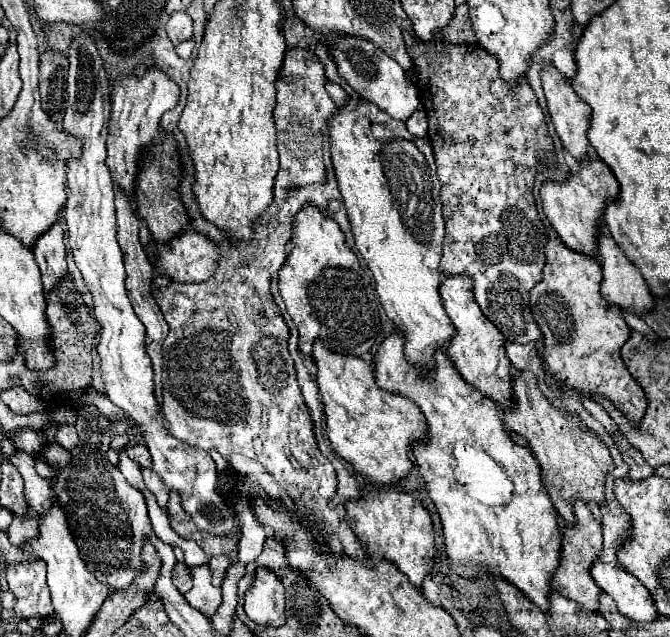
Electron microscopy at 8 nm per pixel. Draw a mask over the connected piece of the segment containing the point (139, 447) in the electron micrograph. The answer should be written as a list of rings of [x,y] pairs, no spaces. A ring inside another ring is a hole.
[[[134,444],[134,446],[128,446],[128,448],[126,448],[126,454],[128,454],[132,460],[136,460],[140,466],[146,466],[146,468],[150,468],[150,466],[152,466],[150,452],[148,452],[148,448],[146,448],[144,444]]]

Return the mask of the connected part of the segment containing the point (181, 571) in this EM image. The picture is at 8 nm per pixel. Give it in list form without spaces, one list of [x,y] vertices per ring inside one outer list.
[[[176,564],[176,568],[172,570],[172,584],[178,588],[181,594],[186,594],[192,588],[192,576],[186,568],[186,564]]]

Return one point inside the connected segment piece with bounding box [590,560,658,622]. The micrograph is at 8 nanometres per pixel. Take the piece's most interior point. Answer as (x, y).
(633, 600)

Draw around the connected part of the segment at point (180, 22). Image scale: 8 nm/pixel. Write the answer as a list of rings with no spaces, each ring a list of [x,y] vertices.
[[[172,12],[166,24],[166,34],[174,46],[192,38],[192,18],[186,12]]]

